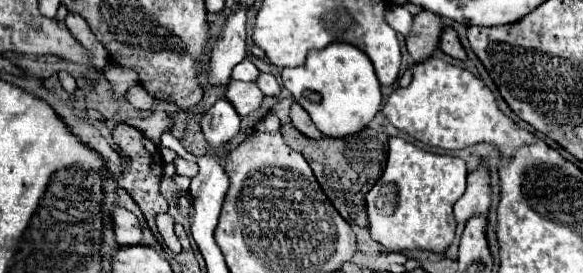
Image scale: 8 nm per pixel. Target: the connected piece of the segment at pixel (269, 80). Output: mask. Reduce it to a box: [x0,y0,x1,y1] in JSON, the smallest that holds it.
[256,72,280,96]

